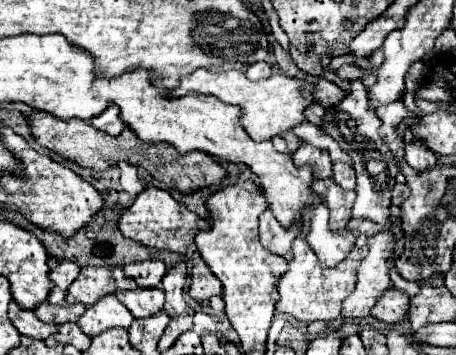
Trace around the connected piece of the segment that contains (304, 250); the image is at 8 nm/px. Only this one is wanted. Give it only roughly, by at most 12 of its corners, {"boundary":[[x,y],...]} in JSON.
{"boundary":[[308,217],[278,283],[278,311],[302,323],[340,317],[368,247],[322,269]]}

